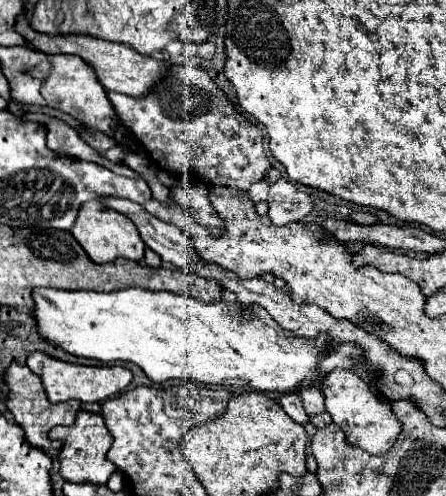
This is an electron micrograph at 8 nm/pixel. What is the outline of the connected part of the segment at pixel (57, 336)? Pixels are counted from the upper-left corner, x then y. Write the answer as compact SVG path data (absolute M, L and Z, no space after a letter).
M36 288L34 296L34 320L42 340L52 346L80 358L100 360L100 362L132 362L144 370L152 382L166 382L179 379L232 388L252 388L258 392L292 392L304 382L310 386L318 384L318 362L330 352L328 336L318 336L316 340L304 340L292 336L288 330L280 328L276 320L258 306L226 304L226 302L200 302L190 296L180 296L174 292L152 292L140 288L114 290L108 294L92 290L54 290Z

